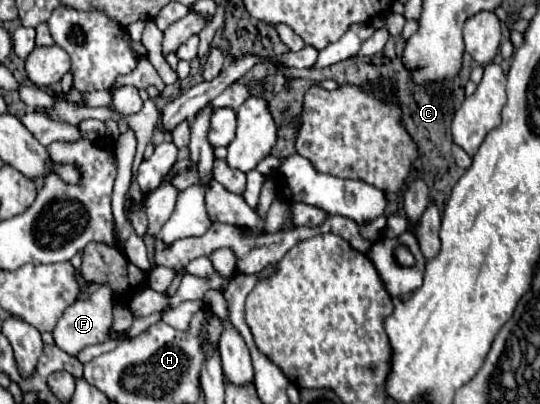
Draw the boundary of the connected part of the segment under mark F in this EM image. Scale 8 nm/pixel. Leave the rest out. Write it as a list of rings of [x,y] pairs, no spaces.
[[[93,283],[88,286],[83,285],[77,301],[69,309],[65,309],[65,313],[61,315],[61,319],[57,321],[57,325],[53,329],[55,345],[69,355],[77,355],[87,345],[95,345],[95,343],[101,343],[101,341],[107,341],[109,337],[113,337],[113,335],[109,335],[111,309],[113,309],[111,297],[113,295],[111,295],[111,289],[107,285]]]

